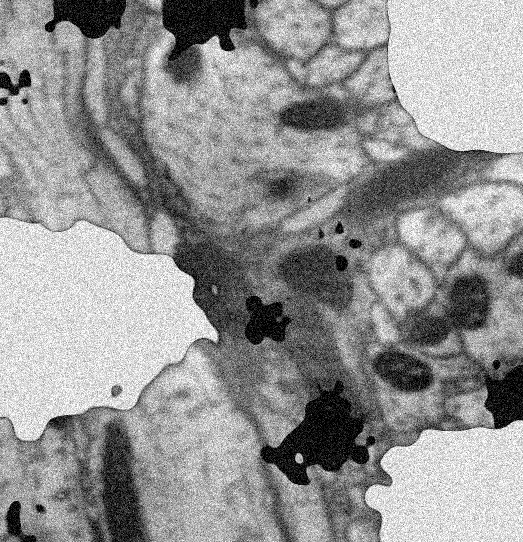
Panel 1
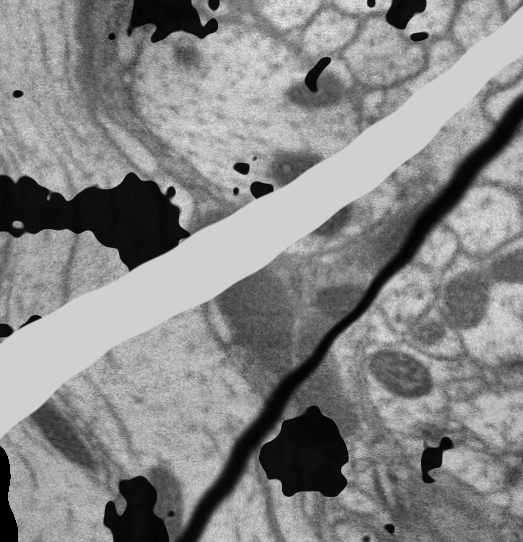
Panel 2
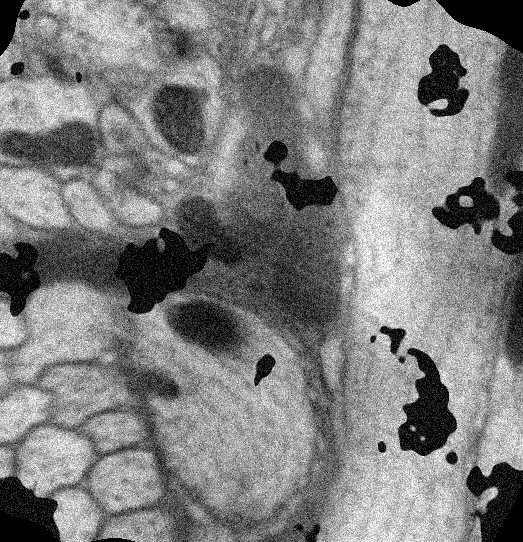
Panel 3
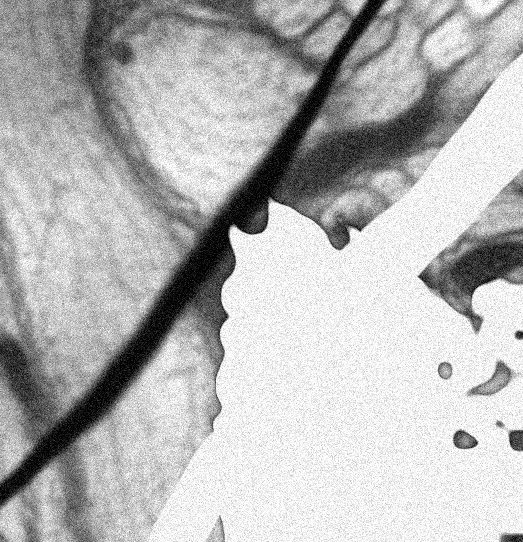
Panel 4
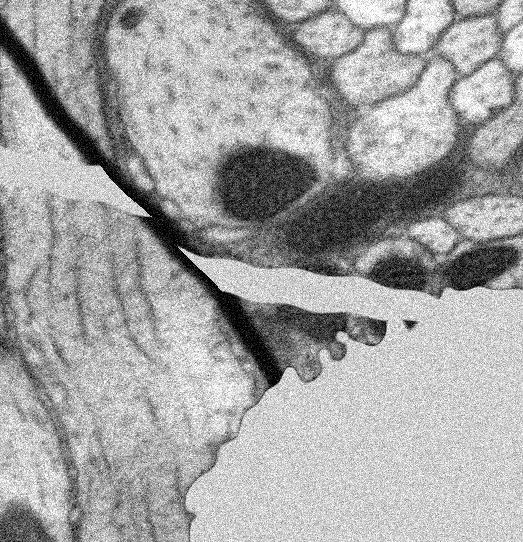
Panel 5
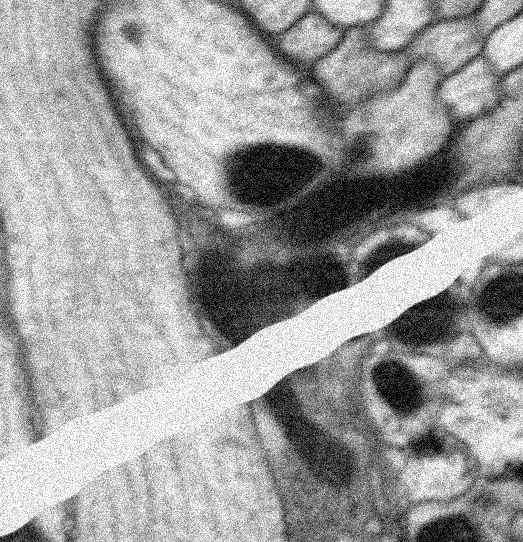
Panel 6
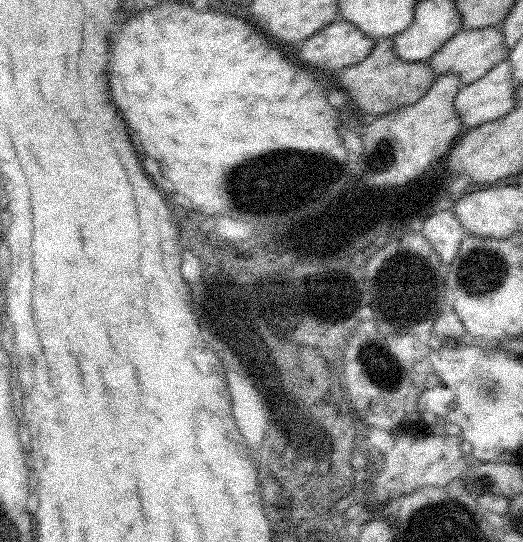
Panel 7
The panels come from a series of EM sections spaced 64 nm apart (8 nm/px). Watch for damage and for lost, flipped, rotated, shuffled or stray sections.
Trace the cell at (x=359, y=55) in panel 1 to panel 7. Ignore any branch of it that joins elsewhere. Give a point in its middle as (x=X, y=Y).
(x=337, y=45)

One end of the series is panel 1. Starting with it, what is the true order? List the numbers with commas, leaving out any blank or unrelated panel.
1, 2, 3, 4, 5, 6, 7

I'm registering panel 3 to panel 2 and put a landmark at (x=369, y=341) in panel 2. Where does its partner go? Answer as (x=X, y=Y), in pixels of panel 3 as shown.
(x=187, y=168)

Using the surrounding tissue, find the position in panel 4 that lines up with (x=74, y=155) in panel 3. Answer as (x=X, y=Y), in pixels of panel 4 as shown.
(x=465, y=268)

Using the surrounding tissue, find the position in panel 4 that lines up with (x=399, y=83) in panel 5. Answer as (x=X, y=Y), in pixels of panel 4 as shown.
(x=373, y=49)

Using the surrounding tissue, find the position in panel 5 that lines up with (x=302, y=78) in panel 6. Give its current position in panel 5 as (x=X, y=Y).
(x=312, y=76)

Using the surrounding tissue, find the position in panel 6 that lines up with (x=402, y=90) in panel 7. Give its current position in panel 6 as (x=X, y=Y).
(x=374, y=83)

